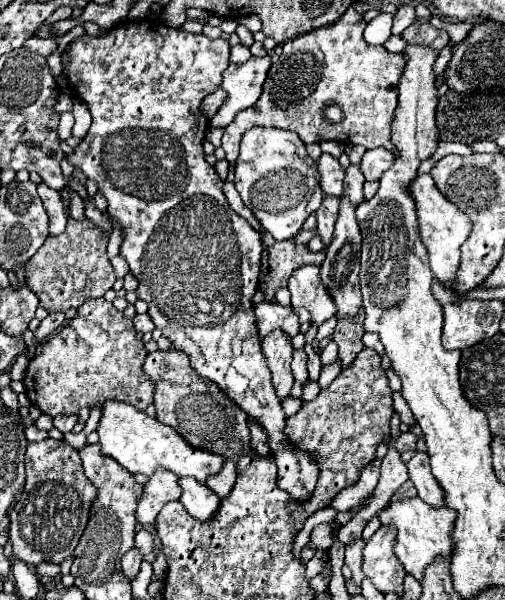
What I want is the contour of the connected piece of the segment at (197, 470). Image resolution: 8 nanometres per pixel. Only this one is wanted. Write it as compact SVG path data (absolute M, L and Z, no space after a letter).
M124 402L104 404L102 418L98 424L98 434L100 434L102 452L118 460L132 474L152 476L158 468L164 468L164 470L174 472L180 478L192 476L200 484L204 484L208 476L216 476L220 472L222 462L224 462L224 456L216 456L214 452L206 452L206 450L190 446L178 432L174 432L174 428L164 426L156 418L146 416L144 412Z

